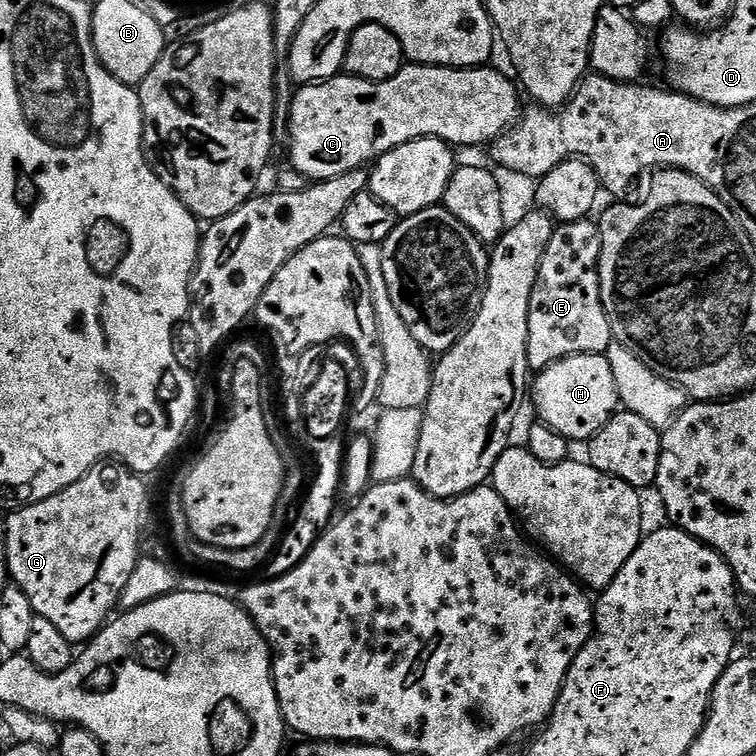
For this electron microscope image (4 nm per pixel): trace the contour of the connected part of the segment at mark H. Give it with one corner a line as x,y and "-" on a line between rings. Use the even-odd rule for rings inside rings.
607,355
567,356
549,368
539,369
540,376
531,381
530,396
536,407
539,423
550,426
568,440
589,441
621,407
618,386
614,386
614,373
610,370

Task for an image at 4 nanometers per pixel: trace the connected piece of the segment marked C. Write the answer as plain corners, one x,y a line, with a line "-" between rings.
413,63
389,80
360,80
357,76
341,74
331,80
305,84
295,89
288,115
286,143
288,156
292,159
289,160
291,167
315,182
363,169
390,150
427,136
444,140
450,146
487,145
512,127
522,111
521,93
513,84
502,73
495,72
492,66
437,68

